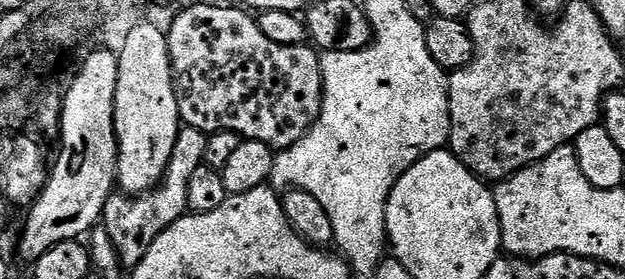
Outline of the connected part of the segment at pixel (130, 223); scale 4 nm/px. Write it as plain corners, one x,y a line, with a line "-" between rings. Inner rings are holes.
180,128
167,169
163,173
163,180
146,193
134,195
124,195
119,191
112,193
103,208
101,221
105,228
113,235
120,235
119,233
158,235
181,220
188,212
189,178
193,176
193,171
198,165
204,164
203,156
207,139
208,134
199,129

